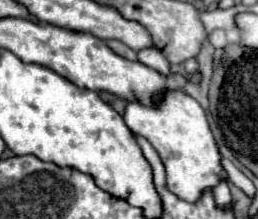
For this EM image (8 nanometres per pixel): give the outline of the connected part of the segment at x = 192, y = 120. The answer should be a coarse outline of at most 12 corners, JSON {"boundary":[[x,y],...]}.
{"boundary":[[166,92],[124,122],[160,154],[166,186],[196,202],[228,180],[202,106]]}

